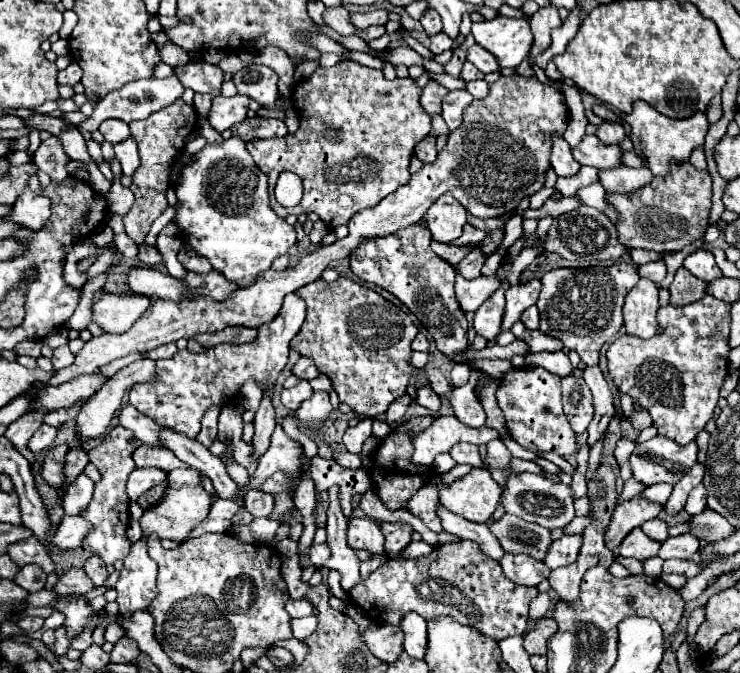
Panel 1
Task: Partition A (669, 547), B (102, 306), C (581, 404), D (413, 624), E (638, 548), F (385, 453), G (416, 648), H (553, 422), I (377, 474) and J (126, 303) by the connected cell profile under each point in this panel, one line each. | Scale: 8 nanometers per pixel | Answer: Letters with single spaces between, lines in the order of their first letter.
A
B J
C
D G
E
F I
H

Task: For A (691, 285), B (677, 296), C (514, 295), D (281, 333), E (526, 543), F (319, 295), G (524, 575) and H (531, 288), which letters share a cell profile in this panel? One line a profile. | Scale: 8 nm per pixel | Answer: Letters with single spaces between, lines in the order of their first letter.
A B
C H
D
E
F
G

